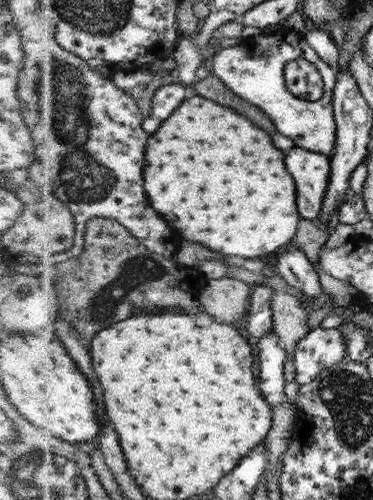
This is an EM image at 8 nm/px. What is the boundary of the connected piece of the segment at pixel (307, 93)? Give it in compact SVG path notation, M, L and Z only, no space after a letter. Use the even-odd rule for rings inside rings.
M295 58L286 65L289 89L300 100L315 101L323 97L324 82L315 64L305 58Z

